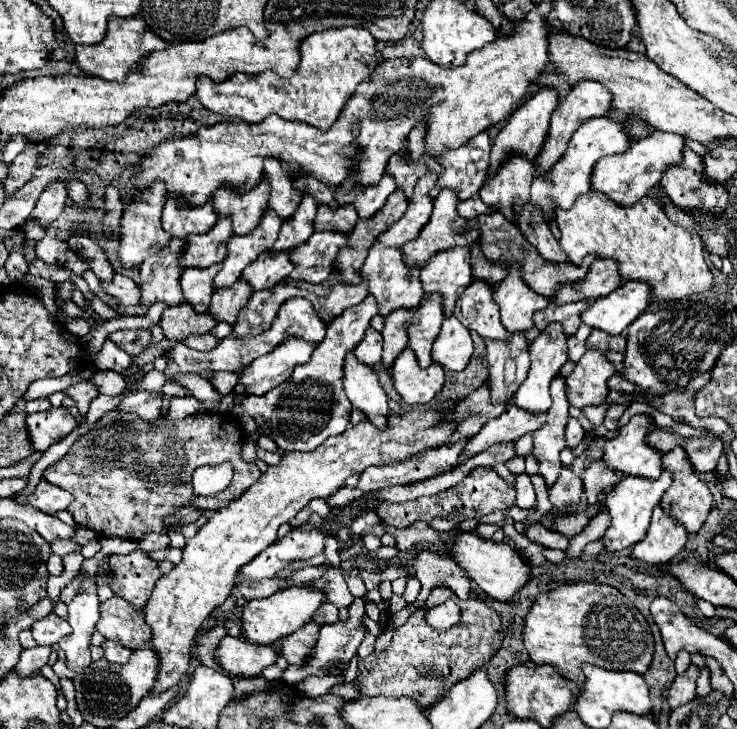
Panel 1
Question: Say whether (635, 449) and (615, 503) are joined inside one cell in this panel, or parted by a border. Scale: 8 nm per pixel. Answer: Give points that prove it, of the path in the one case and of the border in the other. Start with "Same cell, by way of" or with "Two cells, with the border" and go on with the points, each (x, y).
Two cells, with the border (620, 477), (634, 476), (635, 478), (656, 480), (663, 472)

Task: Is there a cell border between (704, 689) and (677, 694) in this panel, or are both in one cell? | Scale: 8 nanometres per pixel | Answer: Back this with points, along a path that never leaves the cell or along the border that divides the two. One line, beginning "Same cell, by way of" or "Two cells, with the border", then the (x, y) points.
Two cells, with the border (695, 698), (696, 681), (698, 680), (700, 670)

